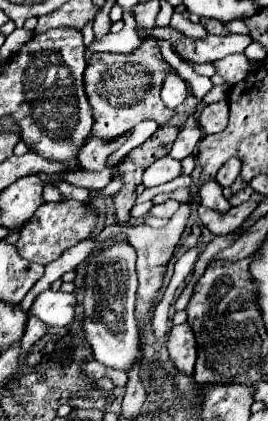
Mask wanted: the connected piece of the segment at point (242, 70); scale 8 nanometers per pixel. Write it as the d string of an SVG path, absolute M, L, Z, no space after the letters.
M231 54L231 56L225 56L221 60L215 60L213 62L217 74L221 78L225 78L225 82L236 84L239 80L243 80L243 76L247 76L247 58L243 54Z

